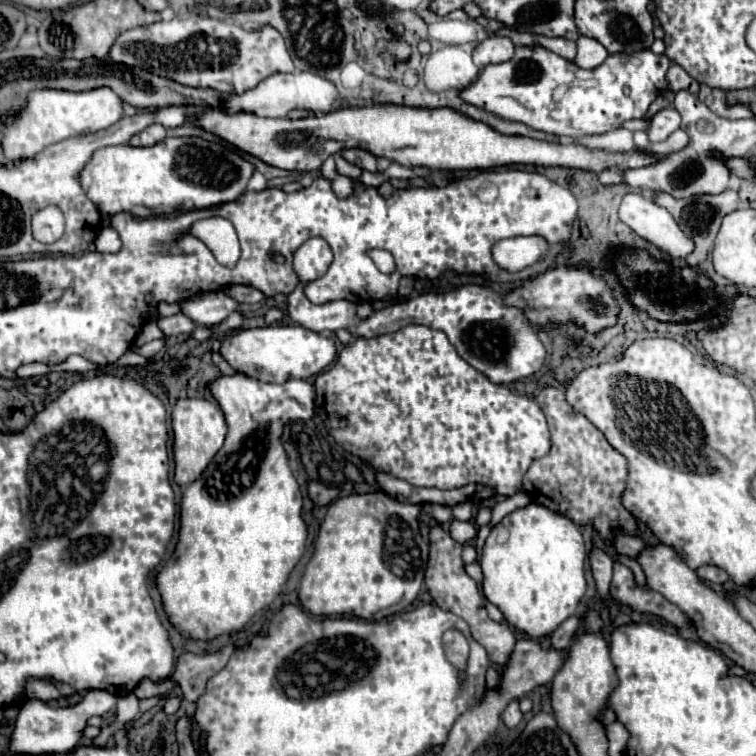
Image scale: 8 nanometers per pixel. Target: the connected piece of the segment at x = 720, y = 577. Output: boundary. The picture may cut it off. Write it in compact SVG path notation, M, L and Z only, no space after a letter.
M702 565L696 569L696 575L702 579L702 581L708 581L708 583L714 583L714 585L722 585L728 581L728 573L716 565Z

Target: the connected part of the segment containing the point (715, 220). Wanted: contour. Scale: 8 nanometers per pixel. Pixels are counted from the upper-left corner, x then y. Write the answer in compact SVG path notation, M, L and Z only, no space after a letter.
M726 189L718 195L698 195L694 199L674 199L672 195L662 195L658 193L656 197L656 203L666 207L670 211L670 215L676 219L676 223L682 227L682 231L686 231L692 239L694 239L694 251L686 257L686 261L690 263L690 267L698 267L702 261L706 261L710 249L712 249L712 243L714 243L714 237L720 229L720 223L722 219L736 211L740 207L740 199L738 199L738 193L732 191L732 189Z

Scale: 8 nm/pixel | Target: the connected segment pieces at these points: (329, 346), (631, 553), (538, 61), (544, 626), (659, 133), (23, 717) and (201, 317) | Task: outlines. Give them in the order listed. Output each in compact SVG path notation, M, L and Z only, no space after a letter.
M272 325L262 329L246 329L222 341L220 355L236 367L236 371L266 383L286 383L288 379L308 379L324 371L336 357L336 343L330 337L308 331L300 325Z
M618 533L618 535L614 537L614 547L616 547L616 553L628 555L628 557L632 557L632 559L638 559L638 555L648 547L648 543L642 541L640 537L630 537L630 535Z
M542 45L530 47L516 47L516 55L500 65L488 65L478 79L462 91L462 99L476 107L482 107L502 119L522 121L532 129L552 133L552 135L566 135L566 137L584 137L584 135L598 135L612 129L620 129L628 119L640 119L646 115L650 103L668 89L666 71L670 67L670 59L662 55L654 55L650 49L640 49L634 53L612 53L606 57L602 65L596 69L580 69L572 61L544 49Z
M530 503L506 515L490 531L480 557L480 567L484 573L484 595L490 603L494 603L502 611L504 619L516 629L528 633L534 639L550 635L564 619L576 615L578 611L578 603L586 591L584 561L586 561L586 545L580 529L570 519L538 503Z
M668 107L668 109L658 111L658 113L652 117L652 125L650 125L650 129L648 129L646 133L648 133L650 143L660 143L660 141L664 141L670 133L674 133L678 127L680 127L680 115L678 115L676 109Z
M88 691L84 701L74 707L48 707L44 701L30 699L18 713L16 725L10 735L8 749L16 755L48 755L48 753L70 753L78 739L82 737L82 729L86 727L88 717L92 715L106 715L110 709L114 709L116 697L108 691Z
M224 291L202 293L202 295L196 295L192 299L182 301L182 313L190 315L190 319L194 323L206 325L206 327L218 325L234 311L240 311L240 303L236 303Z

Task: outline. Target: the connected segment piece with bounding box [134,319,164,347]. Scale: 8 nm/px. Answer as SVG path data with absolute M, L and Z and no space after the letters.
M154 319L154 321L148 321L148 323L142 327L142 331L138 333L134 345L136 345L136 347L142 347L144 343L148 343L148 341L152 341L152 339L162 339L162 337L164 337L164 335L162 335L162 331L160 331L160 327L158 327L158 321Z

